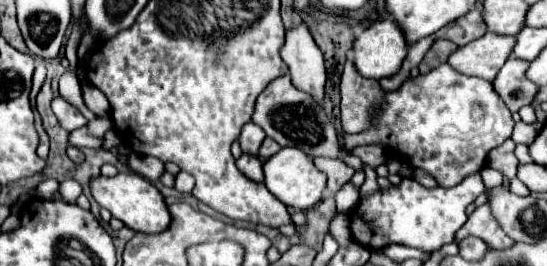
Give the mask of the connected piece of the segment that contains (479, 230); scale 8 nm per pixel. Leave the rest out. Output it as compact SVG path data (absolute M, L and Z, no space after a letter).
M489 204L477 206L473 210L473 214L467 218L467 222L459 228L459 232L455 236L455 242L461 242L467 236L477 236L487 246L497 248L497 250L503 250L507 246L513 246L511 238L507 238L507 234L503 234L503 230L499 228L499 224L495 222Z

